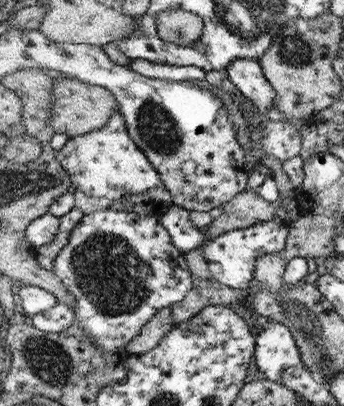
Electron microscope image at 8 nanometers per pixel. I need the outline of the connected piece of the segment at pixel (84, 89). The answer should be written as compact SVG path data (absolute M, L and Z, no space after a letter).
M73 77L56 79L53 124L57 132L70 134L72 137L89 134L107 126L120 107L117 95L110 88L89 84Z

